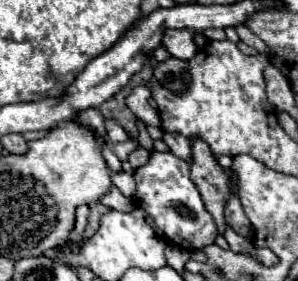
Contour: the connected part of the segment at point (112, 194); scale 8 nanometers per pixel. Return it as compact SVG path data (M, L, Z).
M111 187L111 189L99 199L99 203L105 205L105 207L109 207L109 209L115 209L115 211L131 211L131 209L135 207L135 203L133 203L131 199L123 197L123 195L117 191L117 187Z

